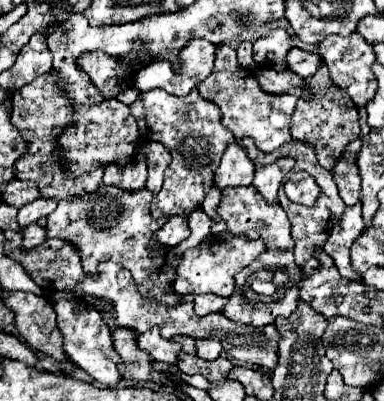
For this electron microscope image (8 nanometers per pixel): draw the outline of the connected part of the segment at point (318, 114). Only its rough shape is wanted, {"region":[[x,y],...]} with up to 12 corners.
{"region":[[322,61],[290,133],[332,171],[360,135],[358,109]]}

